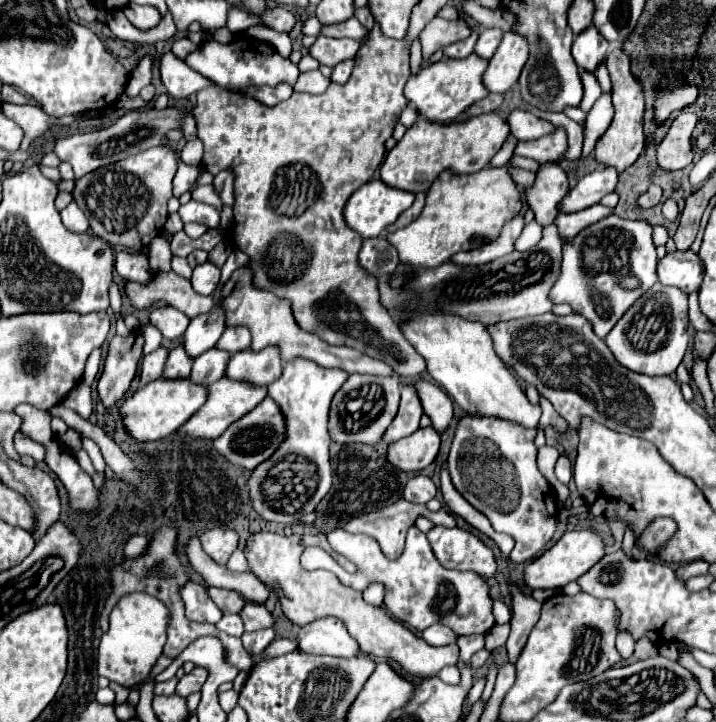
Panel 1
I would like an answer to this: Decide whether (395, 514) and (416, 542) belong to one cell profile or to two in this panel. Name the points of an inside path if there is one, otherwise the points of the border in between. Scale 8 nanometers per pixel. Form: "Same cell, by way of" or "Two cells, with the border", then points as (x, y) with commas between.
Two cells, with the border (342, 527), (347, 532), (364, 534), (374, 538), (379, 543), (383, 554), (389, 560), (397, 560), (406, 548), (408, 529), (415, 525)

